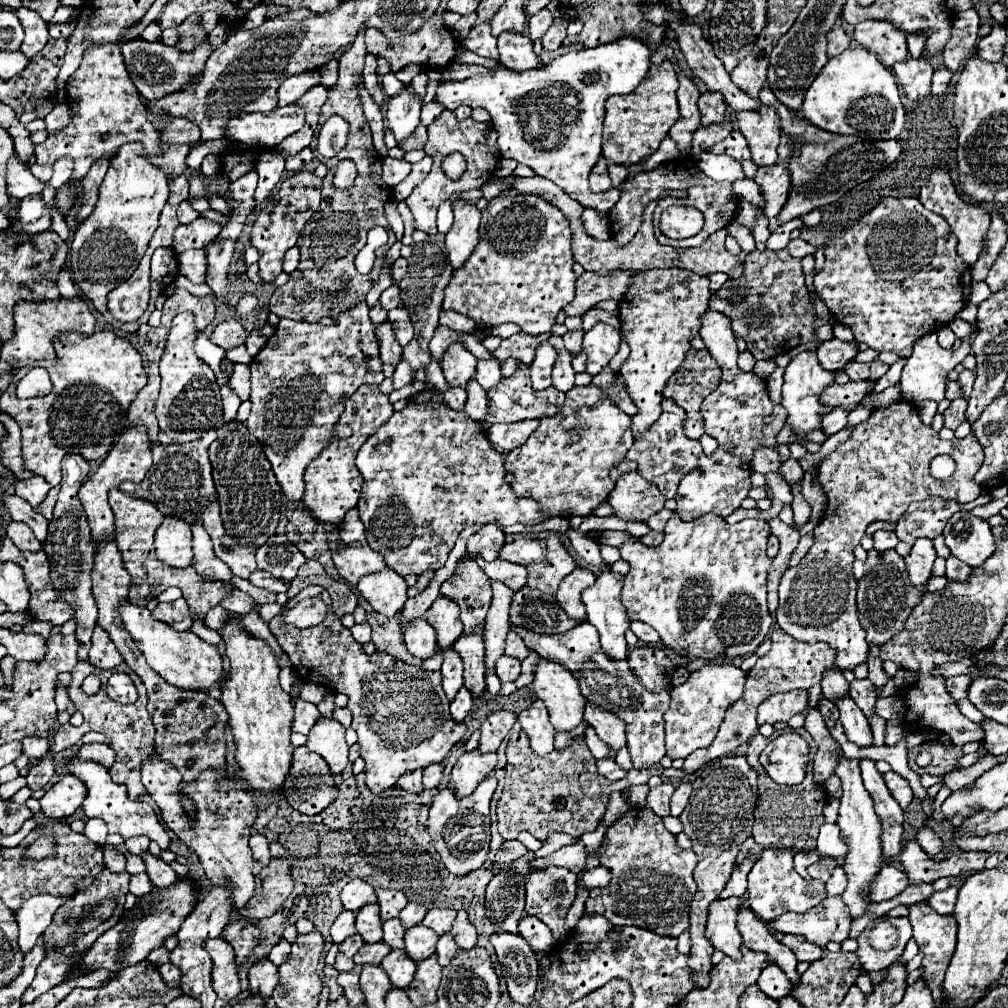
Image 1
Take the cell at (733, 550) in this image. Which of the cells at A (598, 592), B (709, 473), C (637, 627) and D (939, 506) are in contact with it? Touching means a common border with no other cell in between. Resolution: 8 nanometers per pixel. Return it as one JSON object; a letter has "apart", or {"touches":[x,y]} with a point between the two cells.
{"A":{"touches":[622,601]},"B":{"touches":[698,516]},"C":{"touches":[649,625]},"D":"apart"}

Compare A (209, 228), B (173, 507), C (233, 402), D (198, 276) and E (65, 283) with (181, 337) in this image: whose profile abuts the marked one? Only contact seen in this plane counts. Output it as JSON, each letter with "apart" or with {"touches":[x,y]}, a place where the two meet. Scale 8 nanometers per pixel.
{"A":"apart","B":{"touches":[186,441]},"C":{"touches":[222,404]},"D":"apart","E":"apart"}

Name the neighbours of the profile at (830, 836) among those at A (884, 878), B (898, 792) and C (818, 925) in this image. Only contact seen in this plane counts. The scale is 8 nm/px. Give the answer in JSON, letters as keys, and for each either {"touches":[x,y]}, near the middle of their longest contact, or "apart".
{"A":"apart","B":"apart","C":"apart"}

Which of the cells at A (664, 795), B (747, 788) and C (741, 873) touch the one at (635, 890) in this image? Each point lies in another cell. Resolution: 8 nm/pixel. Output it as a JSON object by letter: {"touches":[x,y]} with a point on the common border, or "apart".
{"A":{"touches":[654,811]},"B":{"touches":[695,886]},"C":"apart"}

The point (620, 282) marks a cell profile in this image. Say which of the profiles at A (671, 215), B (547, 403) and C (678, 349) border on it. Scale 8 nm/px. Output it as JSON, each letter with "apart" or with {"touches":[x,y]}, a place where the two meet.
{"A":"apart","B":"apart","C":{"touches":[628,287]}}

